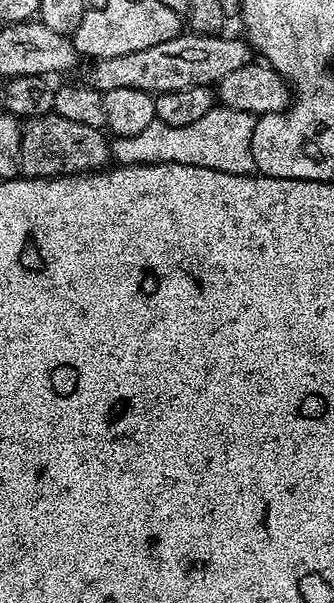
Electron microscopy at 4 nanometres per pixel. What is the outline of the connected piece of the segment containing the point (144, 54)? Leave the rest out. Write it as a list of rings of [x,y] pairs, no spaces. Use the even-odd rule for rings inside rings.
[[[184,31],[179,37],[154,43],[154,47],[130,51],[130,55],[98,57],[87,62],[82,81],[103,94],[118,91],[118,87],[130,87],[153,95],[203,85],[216,87],[226,75],[238,71],[238,67],[246,67],[254,57],[252,46],[243,36],[224,36]]]

